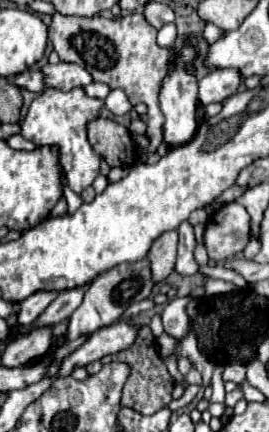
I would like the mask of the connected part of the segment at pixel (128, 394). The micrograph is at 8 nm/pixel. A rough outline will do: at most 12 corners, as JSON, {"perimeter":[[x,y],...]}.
{"perimeter":[[149,326],[131,348],[91,362],[125,362],[131,370],[121,406],[157,412],[171,402],[167,372]]}

